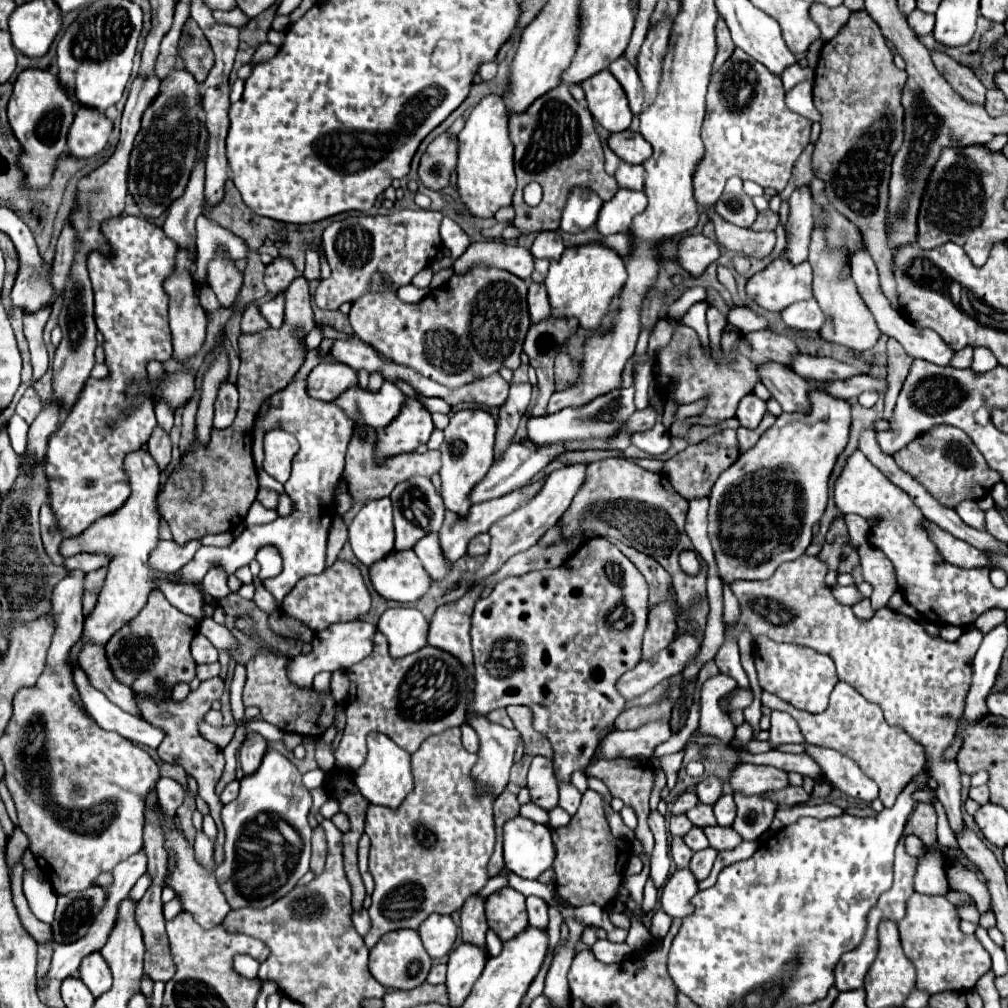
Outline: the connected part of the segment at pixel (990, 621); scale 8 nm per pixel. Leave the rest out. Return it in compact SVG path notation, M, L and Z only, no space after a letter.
M989 610L989 612L985 612L985 614L981 614L977 620L975 620L975 628L977 630L981 630L983 634L987 634L989 630L993 630L995 626L999 626L999 624L1003 624L1005 622L1005 612L1003 610Z

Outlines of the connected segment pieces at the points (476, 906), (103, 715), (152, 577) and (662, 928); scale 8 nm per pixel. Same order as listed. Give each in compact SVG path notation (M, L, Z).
M471 896L461 908L461 938L463 942L481 946L485 950L485 956L489 956L487 946L485 946L485 934L487 934L485 900Z
M81 668L73 670L73 680L75 680L75 686L81 694L83 704L85 704L85 710L91 714L91 718L101 728L117 732L123 738L133 740L133 742L143 744L143 746L149 746L149 748L157 748L163 742L165 732L161 728L145 722L139 716L123 712L117 704L109 702L105 694L101 694L99 690L95 690L89 684L89 680Z
M147 450L131 452L125 458L125 470L129 474L129 484L131 484L129 500L117 512L97 520L87 532L81 534L81 538L63 540L63 544L61 544L63 558L69 558L81 550L101 550L101 552L111 552L115 556L109 564L107 578L105 578L103 590L99 594L99 602L83 624L83 636L71 648L71 658L81 652L85 640L91 640L95 644L109 642L109 638L117 630L121 630L121 626L125 622L129 622L131 618L135 618L139 614L139 610L145 606L145 602L149 598L149 592L157 588L159 580L179 584L177 574L157 574L157 570L149 570L149 554L157 548L157 542L159 542L157 494L159 494L159 486L161 486L161 472Z
M657 910L655 916L653 916L653 922L651 922L651 936L663 938L663 936L669 932L671 922L673 922L673 920L671 920L663 910Z

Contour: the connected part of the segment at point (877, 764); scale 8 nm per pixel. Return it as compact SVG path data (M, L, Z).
M837 682L837 686L831 692L829 708L821 714L801 712L789 706L789 702L779 700L777 696L765 690L761 692L761 702L771 710L783 710L791 714L797 720L807 744L831 748L849 756L871 780L877 782L879 796L883 798L885 808L895 804L899 792L911 782L911 778L921 770L921 766L925 766L925 750L921 750L921 744L913 742L913 738L909 738L909 734L905 734L901 726L889 726L883 718L881 708L863 698L847 682Z

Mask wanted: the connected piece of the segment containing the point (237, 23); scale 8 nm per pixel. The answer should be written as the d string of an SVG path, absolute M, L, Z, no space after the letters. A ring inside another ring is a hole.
M235 8L235 10L231 10L231 12L213 12L213 16L215 16L217 22L229 24L229 26L235 26L235 28L243 28L243 26L249 22L247 16L245 16L239 8Z

